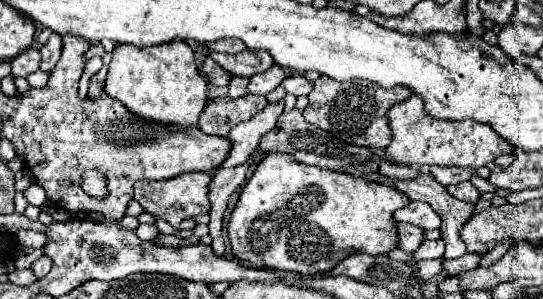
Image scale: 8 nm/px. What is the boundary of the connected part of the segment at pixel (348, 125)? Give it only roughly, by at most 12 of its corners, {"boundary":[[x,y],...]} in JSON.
{"boundary":[[319,76],[307,122],[343,142],[391,144],[405,86]]}

